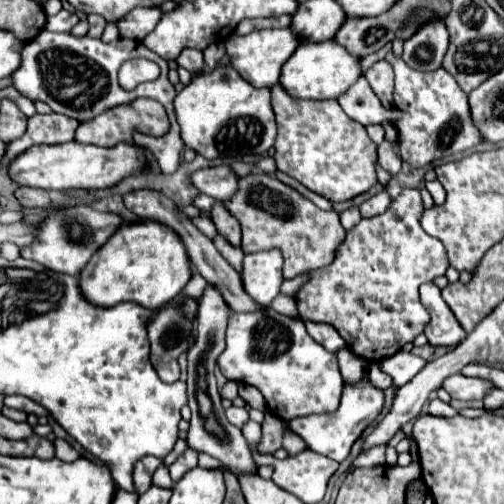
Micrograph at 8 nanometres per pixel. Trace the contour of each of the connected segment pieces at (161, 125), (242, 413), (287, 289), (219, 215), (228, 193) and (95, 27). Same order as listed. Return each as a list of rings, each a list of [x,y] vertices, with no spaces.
[[[140,99],[140,107],[130,107],[130,105],[120,105],[120,107],[112,107],[104,113],[100,113],[98,117],[94,117],[94,121],[84,121],[80,123],[78,131],[76,131],[76,141],[80,143],[92,143],[92,145],[98,145],[98,147],[112,147],[116,143],[122,143],[122,141],[132,141],[132,133],[140,129],[142,133],[148,133],[148,135],[164,135],[168,129],[170,129],[170,121],[168,121],[168,115],[164,111],[164,107],[158,103],[158,101],[152,101],[152,99]]]
[[[230,407],[230,409],[226,409],[226,419],[234,425],[234,427],[242,427],[246,421],[248,421],[248,413],[246,413],[246,409],[240,409],[240,407]]]
[[[302,273],[302,275],[298,275],[298,277],[290,279],[290,281],[284,281],[284,283],[282,283],[280,293],[282,293],[282,295],[286,295],[286,297],[296,297],[298,289],[300,289],[306,281],[308,281],[308,275],[306,275],[306,273]]]
[[[216,203],[212,207],[212,221],[214,221],[218,233],[222,237],[226,237],[226,241],[230,241],[230,245],[240,247],[242,233],[240,233],[240,227],[238,227],[238,221],[234,217],[230,217],[230,213],[224,209],[222,203]]]
[[[226,165],[194,171],[190,175],[190,183],[200,193],[214,197],[216,201],[228,201],[234,195],[234,191],[238,189],[238,179],[236,179],[234,171]]]
[[[88,15],[88,23],[90,23],[90,29],[88,29],[88,37],[94,37],[94,39],[100,39],[104,27],[106,27],[106,19],[100,17],[100,15]]]

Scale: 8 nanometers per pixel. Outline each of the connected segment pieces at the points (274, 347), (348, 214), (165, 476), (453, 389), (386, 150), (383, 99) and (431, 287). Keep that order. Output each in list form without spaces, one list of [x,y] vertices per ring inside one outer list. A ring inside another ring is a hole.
[[[270,307],[258,309],[254,313],[230,311],[228,329],[226,329],[226,349],[218,357],[218,367],[226,379],[256,387],[264,395],[270,413],[274,413],[276,417],[284,421],[312,415],[312,413],[332,413],[338,407],[342,389],[344,389],[344,381],[336,363],[336,355],[326,351],[322,345],[318,345],[306,333],[306,327],[300,319],[284,317]]]
[[[350,207],[348,211],[344,211],[340,215],[340,221],[344,229],[352,229],[354,225],[358,225],[358,207]]]
[[[158,467],[154,471],[154,477],[152,477],[152,485],[158,485],[158,487],[168,487],[172,489],[172,479],[170,479],[170,473],[168,473],[168,467]]]
[[[450,375],[442,383],[442,387],[448,391],[452,399],[462,399],[462,401],[478,401],[486,395],[486,391],[494,389],[492,383],[476,377],[466,377],[466,375]]]
[[[382,141],[382,143],[378,145],[378,163],[380,163],[390,175],[398,175],[400,165],[402,165],[402,159],[400,159],[396,147],[394,147],[390,141]]]
[[[378,61],[364,73],[364,77],[370,83],[370,87],[374,89],[374,93],[378,95],[380,103],[386,109],[390,109],[392,107],[392,89],[394,89],[394,73],[392,73],[390,63]]]
[[[434,283],[420,285],[420,299],[424,307],[430,311],[430,325],[426,327],[426,337],[432,347],[444,345],[444,347],[456,347],[462,339],[466,339],[466,331],[446,305],[446,301],[440,295],[440,289]]]

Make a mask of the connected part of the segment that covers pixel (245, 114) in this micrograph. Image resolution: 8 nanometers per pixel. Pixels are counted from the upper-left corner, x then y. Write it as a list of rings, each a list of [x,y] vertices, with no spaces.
[[[218,65],[214,71],[204,71],[176,95],[174,99],[176,107],[176,117],[180,123],[182,139],[184,143],[200,153],[206,159],[216,159],[216,157],[234,157],[234,155],[266,155],[268,149],[276,141],[276,125],[274,125],[274,111],[270,105],[270,89],[256,89],[248,81],[240,77],[232,65]]]

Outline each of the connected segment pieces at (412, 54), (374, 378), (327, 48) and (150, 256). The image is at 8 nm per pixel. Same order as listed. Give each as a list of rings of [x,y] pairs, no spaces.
[[[442,21],[422,25],[422,29],[404,41],[404,63],[416,71],[436,71],[448,49],[448,31]]]
[[[372,363],[372,365],[370,365],[368,381],[370,381],[376,389],[382,389],[382,391],[384,391],[384,389],[388,389],[388,387],[392,387],[392,379],[380,371],[378,363]]]
[[[330,39],[320,43],[304,41],[282,67],[280,83],[296,99],[336,99],[360,77],[362,77],[360,59],[352,57],[342,45]]]
[[[136,221],[124,223],[110,241],[94,253],[86,269],[80,273],[80,289],[90,303],[100,307],[134,301],[156,311],[180,295],[190,277],[190,257],[178,233],[158,221]]]

